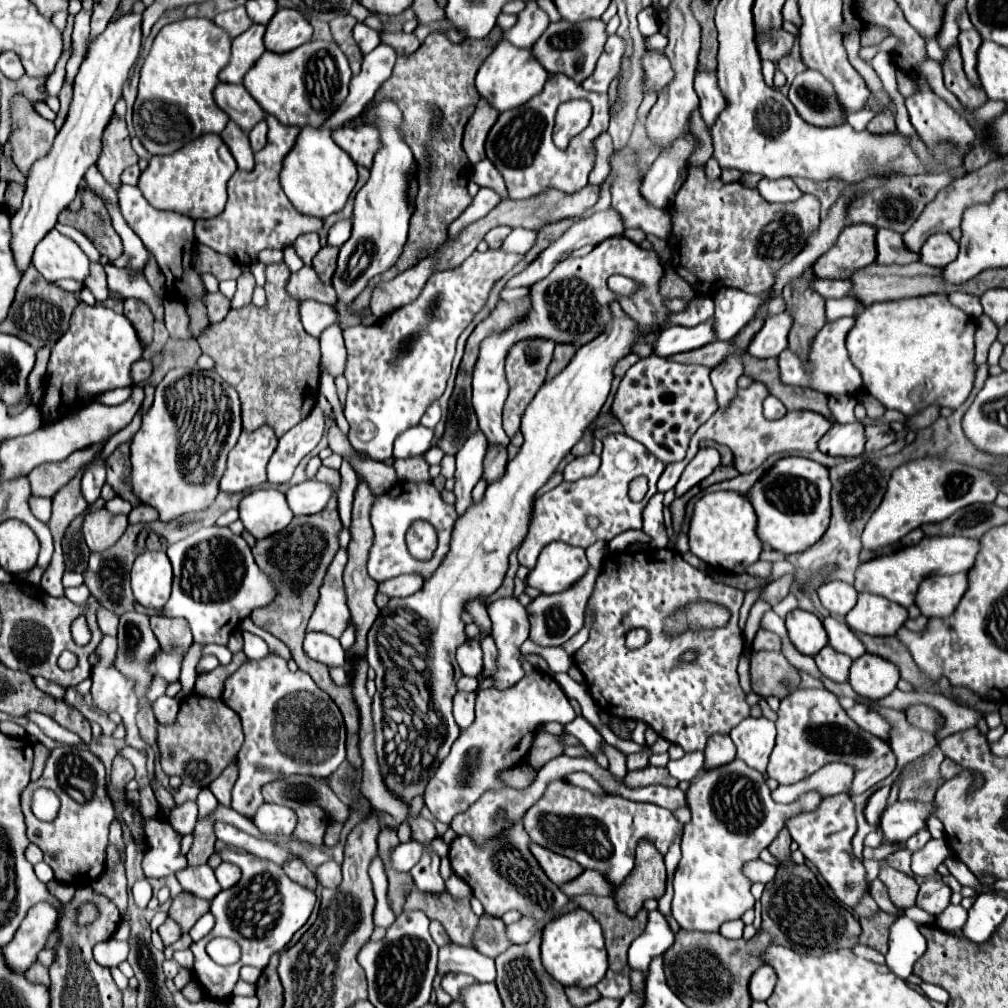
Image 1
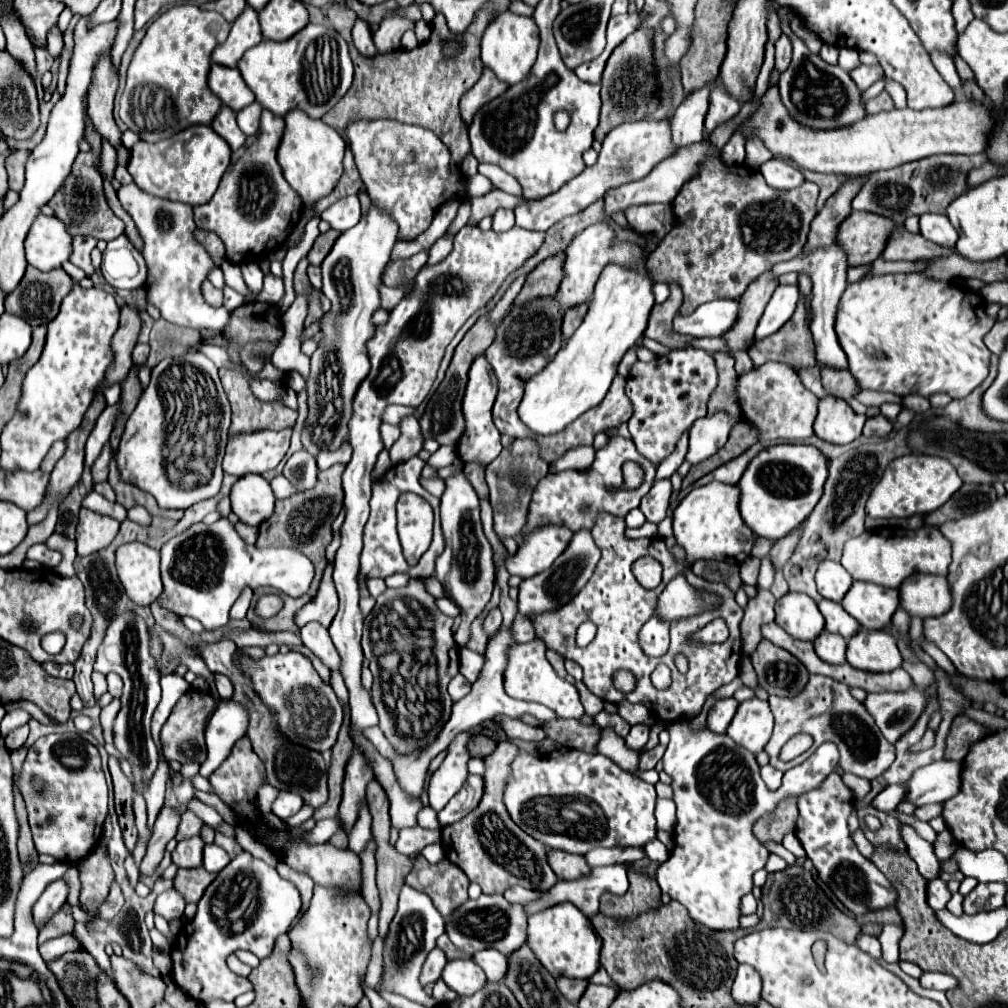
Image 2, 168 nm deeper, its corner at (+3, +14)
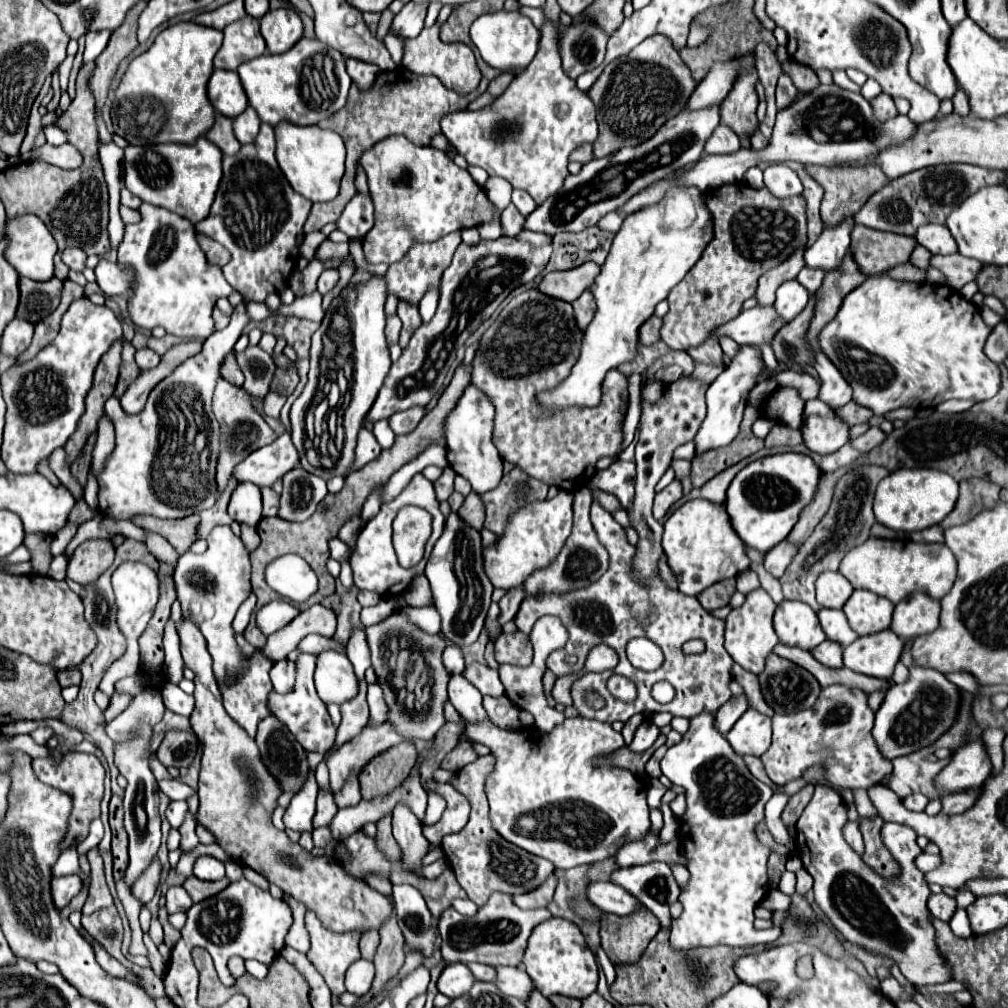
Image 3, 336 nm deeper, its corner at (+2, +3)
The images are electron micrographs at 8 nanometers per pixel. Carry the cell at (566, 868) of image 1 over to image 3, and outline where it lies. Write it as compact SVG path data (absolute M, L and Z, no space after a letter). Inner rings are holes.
M594 881L586 885L586 897L602 911L614 915L630 915L634 909L640 907L630 893L626 893L618 885L610 885L608 881Z

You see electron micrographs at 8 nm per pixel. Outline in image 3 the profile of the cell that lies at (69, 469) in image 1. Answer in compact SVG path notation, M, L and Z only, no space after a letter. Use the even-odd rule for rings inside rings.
M56 449L50 457L48 457L48 465L50 465L50 469L62 479L62 481L70 481L70 473L68 473L68 469L66 469L66 453L64 453L64 449Z

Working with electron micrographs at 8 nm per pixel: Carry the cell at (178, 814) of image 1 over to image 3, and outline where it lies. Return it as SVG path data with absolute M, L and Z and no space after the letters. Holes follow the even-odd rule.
M154 857L154 861L150 863L150 869L146 869L146 873L142 873L142 877L138 877L138 881L132 885L132 893L146 905L158 891L160 887L160 873L162 873L162 865L160 859Z

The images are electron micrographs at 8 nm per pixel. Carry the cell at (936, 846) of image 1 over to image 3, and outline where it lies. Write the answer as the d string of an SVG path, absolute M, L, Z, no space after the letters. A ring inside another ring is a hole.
M816 785L812 801L796 823L796 853L800 855L804 869L814 877L814 897L818 907L846 941L892 957L904 977L914 985L948 981L950 971L934 943L934 927L926 909L932 891L924 873L914 863L922 853L916 845L916 833L900 823L884 823L881 829L883 843L902 865L902 875L890 881L876 875L846 843L842 835L846 823L848 811L844 799L830 785Z

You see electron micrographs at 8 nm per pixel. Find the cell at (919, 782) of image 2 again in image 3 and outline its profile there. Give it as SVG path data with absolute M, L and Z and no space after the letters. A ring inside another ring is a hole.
M978 739L960 747L952 755L950 763L934 777L934 789L942 795L978 789L990 773L990 757L986 755L984 743Z

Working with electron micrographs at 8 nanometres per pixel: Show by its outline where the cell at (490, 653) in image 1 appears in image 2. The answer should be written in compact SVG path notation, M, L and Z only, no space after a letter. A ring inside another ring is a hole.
M495 608L495 610L491 610L491 612L485 616L483 630L485 630L487 634L493 634L499 626L501 626L501 611L499 608Z

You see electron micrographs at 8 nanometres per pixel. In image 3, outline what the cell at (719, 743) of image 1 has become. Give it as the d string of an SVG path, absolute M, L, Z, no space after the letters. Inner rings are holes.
M744 695L742 697L732 697L726 705L722 705L722 709L718 709L714 713L714 719L716 719L714 725L718 727L718 731L722 735L726 735L734 727L734 723L744 715L746 709L748 709L748 701L746 701Z

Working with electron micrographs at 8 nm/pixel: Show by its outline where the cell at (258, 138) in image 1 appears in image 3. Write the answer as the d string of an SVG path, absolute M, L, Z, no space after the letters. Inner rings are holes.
M248 107L234 119L234 135L242 145L252 143L254 137L258 135L258 129L260 129L260 117L252 107Z

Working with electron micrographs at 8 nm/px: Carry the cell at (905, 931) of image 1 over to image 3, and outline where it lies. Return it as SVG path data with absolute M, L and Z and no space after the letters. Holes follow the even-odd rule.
M892 975L880 981L880 989L882 989L882 993L888 995L892 1001L898 1001L898 999L910 999L910 995L906 995L904 989L900 989L898 981L896 981Z

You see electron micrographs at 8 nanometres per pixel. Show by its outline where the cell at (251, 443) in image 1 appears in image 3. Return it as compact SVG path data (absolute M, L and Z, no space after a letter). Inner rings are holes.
M284 433L274 443L250 453L242 463L238 463L232 477L238 483L250 481L258 487L270 487L276 479L294 469L296 463L298 451L292 445L290 433Z

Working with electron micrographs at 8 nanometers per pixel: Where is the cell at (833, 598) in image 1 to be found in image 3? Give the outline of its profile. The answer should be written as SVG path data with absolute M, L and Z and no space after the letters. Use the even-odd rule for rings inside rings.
M826 571L816 581L816 601L828 609L842 609L852 591L850 581L842 573Z

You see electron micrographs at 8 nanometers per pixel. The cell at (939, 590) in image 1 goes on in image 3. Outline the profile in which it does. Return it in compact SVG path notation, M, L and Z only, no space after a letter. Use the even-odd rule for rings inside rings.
M914 593L896 605L890 629L902 639L914 639L938 629L938 625L940 601L930 599L926 593Z

